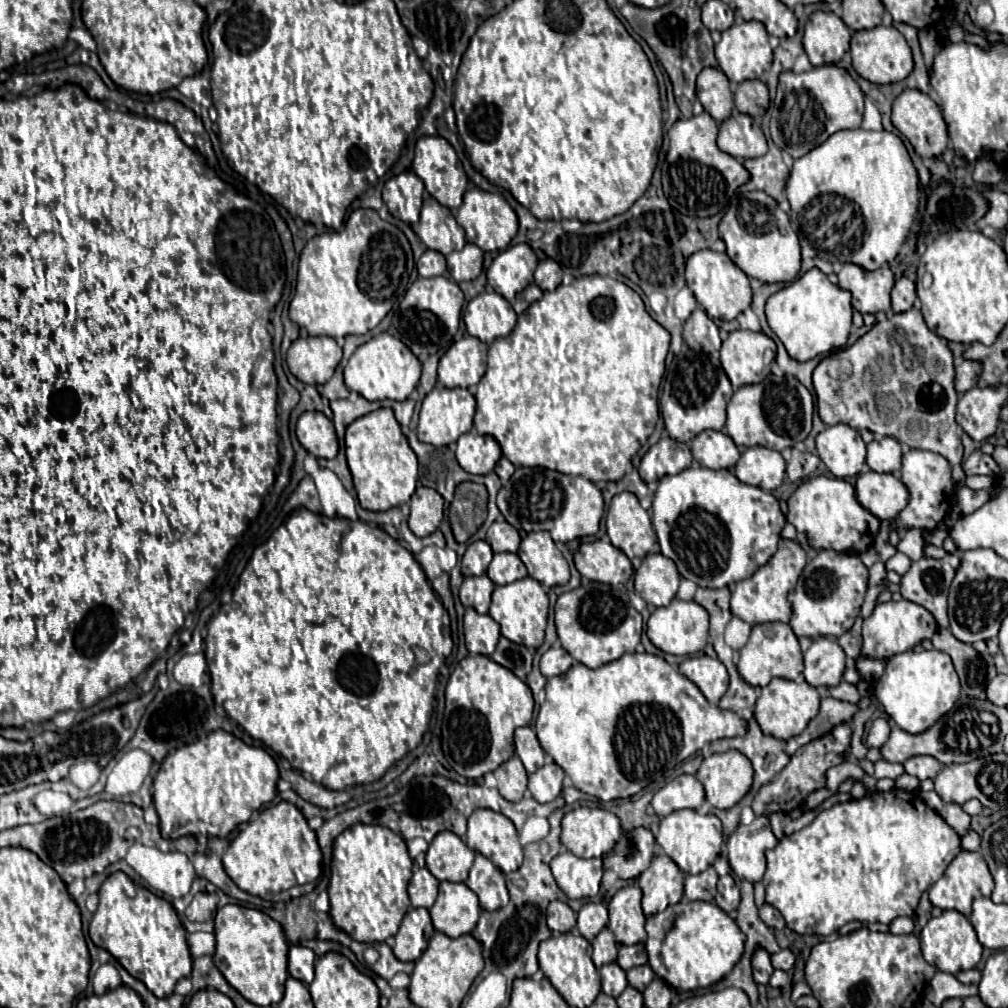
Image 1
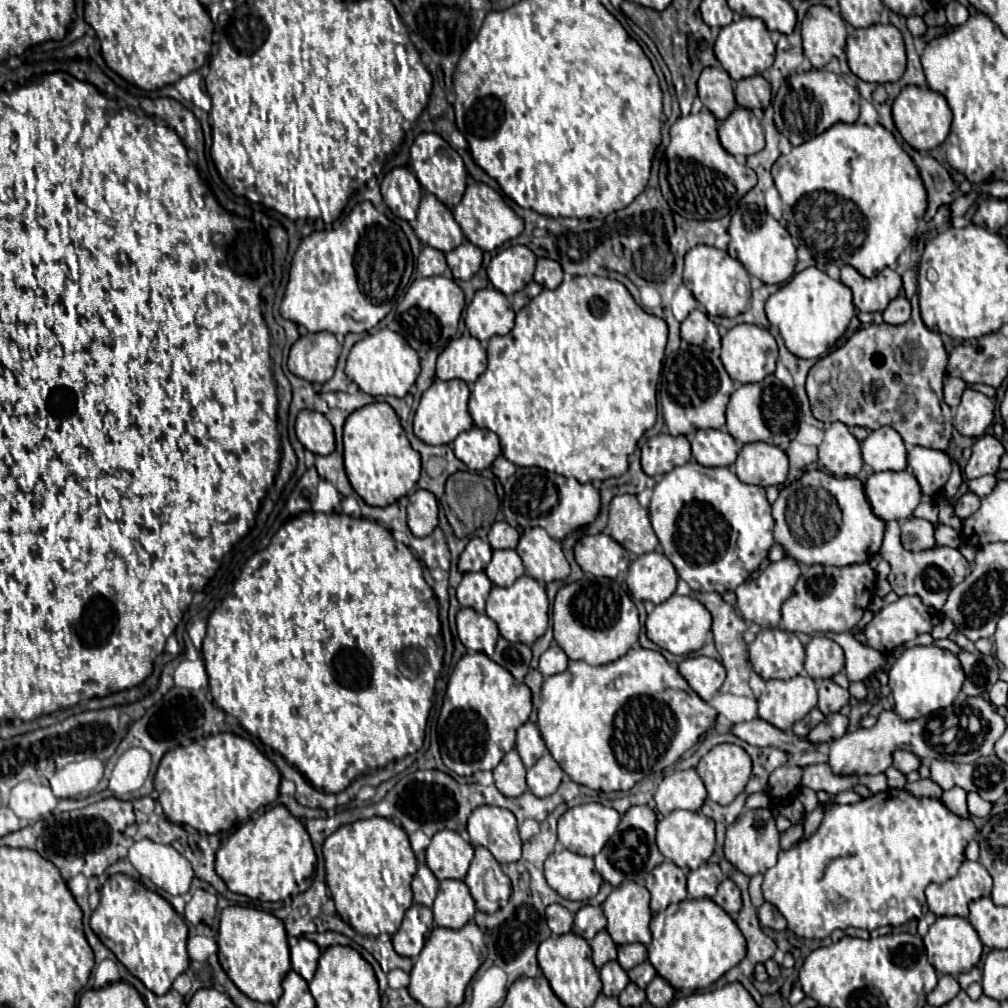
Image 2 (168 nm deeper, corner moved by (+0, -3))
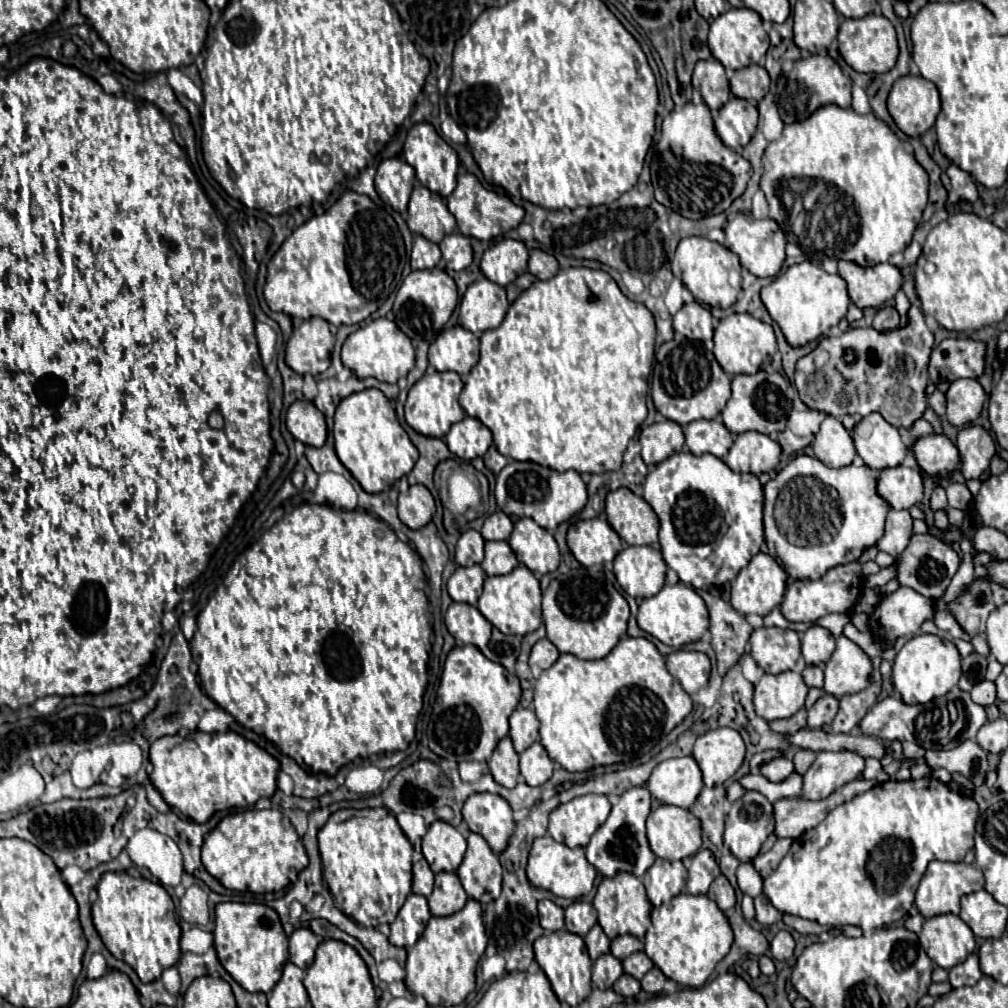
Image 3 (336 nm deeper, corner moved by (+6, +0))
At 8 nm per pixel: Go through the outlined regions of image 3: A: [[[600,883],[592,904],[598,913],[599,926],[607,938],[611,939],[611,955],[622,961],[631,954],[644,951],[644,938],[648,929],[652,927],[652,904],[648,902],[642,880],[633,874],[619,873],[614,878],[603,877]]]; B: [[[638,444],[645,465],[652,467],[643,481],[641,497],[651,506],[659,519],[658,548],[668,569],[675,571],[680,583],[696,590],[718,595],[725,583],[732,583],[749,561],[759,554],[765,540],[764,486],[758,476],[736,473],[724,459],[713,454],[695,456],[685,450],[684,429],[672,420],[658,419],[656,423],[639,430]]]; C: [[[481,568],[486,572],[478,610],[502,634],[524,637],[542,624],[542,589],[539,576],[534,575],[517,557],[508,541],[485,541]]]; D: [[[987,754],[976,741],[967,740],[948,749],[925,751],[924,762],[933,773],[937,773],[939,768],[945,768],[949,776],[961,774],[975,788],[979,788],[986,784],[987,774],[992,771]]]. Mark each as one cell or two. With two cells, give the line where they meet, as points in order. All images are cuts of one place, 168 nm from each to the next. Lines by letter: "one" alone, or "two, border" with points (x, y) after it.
A: two, border (611, 939), (619, 935), (630, 934), (643, 941)
B: two, border (684, 450), (677, 451), (651, 466)
C: two, border (520, 563), (507, 573), (486, 577)
D: one

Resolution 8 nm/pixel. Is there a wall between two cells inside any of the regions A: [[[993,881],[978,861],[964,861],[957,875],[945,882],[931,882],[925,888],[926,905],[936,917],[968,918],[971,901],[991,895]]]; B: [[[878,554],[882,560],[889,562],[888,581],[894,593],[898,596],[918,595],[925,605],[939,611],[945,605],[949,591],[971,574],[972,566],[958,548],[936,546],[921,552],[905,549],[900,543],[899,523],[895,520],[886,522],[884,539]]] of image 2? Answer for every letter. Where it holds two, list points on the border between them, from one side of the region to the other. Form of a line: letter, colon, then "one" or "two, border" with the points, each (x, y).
A: one
B: one

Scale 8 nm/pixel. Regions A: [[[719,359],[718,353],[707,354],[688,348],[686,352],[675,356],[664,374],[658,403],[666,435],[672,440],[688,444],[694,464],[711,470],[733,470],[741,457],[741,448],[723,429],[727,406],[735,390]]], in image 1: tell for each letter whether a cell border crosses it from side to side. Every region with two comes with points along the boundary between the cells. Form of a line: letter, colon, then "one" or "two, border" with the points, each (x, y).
A: two, border (722, 430), (704, 429), (687, 443)

